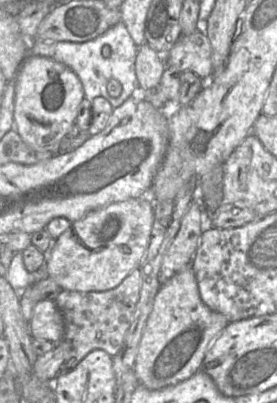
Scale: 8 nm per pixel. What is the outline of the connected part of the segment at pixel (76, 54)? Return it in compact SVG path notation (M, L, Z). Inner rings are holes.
M120 21L98 37L86 42L45 42L34 39L28 44L27 57L48 57L66 65L80 79L86 99L91 101L93 98L101 96L116 108L130 97L143 97L145 93L144 89L140 87L135 73L137 49L138 46L133 41L125 24ZM111 81L118 81L122 85L121 94L117 97L112 97L108 93L107 86Z

